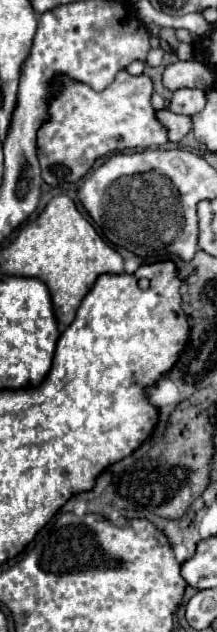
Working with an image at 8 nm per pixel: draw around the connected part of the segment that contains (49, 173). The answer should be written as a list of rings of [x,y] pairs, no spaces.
[[[121,70],[111,86],[95,92],[87,84],[63,78],[59,96],[49,104],[49,122],[39,130],[39,160],[43,180],[51,186],[77,182],[97,158],[131,148],[151,148],[169,142],[167,128],[159,122],[151,106],[153,82],[149,76],[131,76]]]

